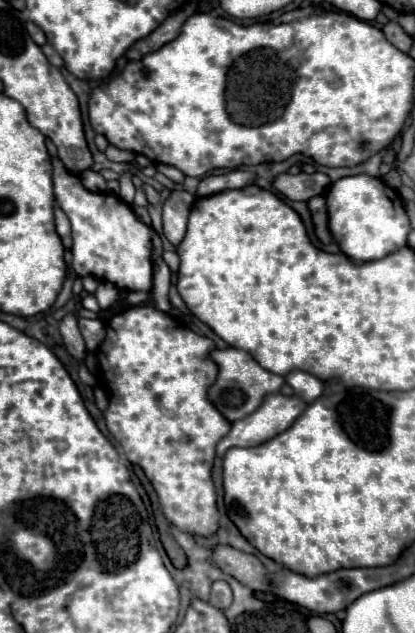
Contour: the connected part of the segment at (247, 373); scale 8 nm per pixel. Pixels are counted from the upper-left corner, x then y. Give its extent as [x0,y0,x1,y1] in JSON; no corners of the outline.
[209,348,285,422]

